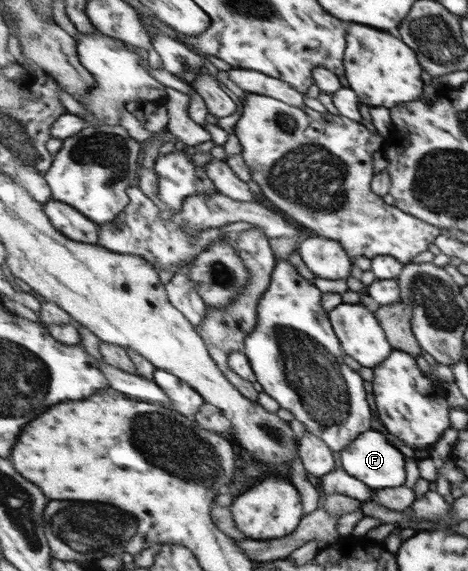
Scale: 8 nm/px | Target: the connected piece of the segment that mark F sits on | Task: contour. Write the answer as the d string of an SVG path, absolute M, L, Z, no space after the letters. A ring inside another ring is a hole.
M375 429L363 432L349 447L338 454L339 466L345 469L351 476L368 484L374 490L382 488L397 488L407 482L407 470L405 470L405 456L395 445L385 439L385 434Z

